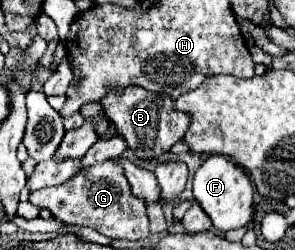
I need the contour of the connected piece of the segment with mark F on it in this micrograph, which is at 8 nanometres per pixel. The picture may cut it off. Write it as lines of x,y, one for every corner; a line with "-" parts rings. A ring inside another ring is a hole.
209,156
201,164
201,168
197,170
195,180
193,180
193,196
219,232
229,232
229,230
247,226
251,222
253,194
255,194
255,188
251,184
249,176
225,156

